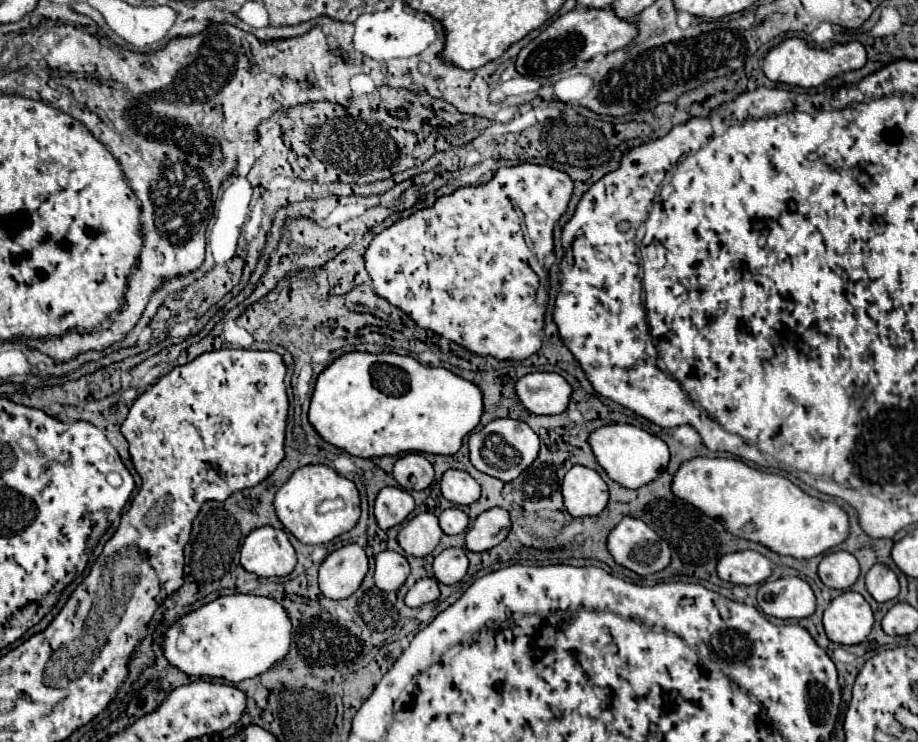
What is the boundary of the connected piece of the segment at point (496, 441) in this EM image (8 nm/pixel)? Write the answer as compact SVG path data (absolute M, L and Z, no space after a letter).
M497 418L485 424L481 430L473 430L469 434L469 460L471 464L493 478L503 482L515 480L531 462L537 458L539 452L539 436L521 420L513 418Z

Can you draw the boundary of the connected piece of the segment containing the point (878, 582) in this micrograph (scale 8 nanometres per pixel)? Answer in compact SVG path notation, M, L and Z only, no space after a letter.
M875 564L867 576L865 576L865 584L869 594L877 600L877 602L887 602L893 600L899 594L899 582L897 576L891 568L883 566L883 564Z

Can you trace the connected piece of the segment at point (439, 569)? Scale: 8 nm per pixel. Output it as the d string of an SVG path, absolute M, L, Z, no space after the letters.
M447 548L433 560L433 574L443 584L459 582L469 568L469 560L463 548Z

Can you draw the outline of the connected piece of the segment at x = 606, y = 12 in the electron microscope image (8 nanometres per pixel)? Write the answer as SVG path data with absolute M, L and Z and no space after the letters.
M575 8L559 16L551 26L547 26L531 44L527 44L517 56L517 70L523 76L541 76L549 78L557 72L569 70L579 62L587 62L597 54L615 52L637 38L637 24L629 18L617 18L613 8Z

